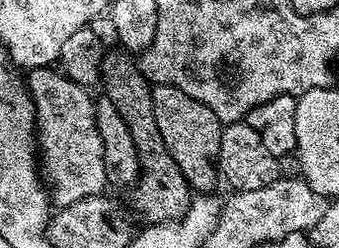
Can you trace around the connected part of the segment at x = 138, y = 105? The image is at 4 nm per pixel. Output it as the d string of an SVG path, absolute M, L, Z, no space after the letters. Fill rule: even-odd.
M108 49L104 53L103 63L99 69L99 82L101 87L103 86L102 97L109 99L113 108L121 112L121 120L125 120L125 126L129 128L129 134L133 136L133 144L137 148L139 176L130 187L129 206L140 219L144 218L144 223L171 222L189 209L193 191L181 168L177 168L173 156L169 156L165 140L161 140L161 128L157 128L157 116L153 116L152 83L147 81L132 51L114 49Z

